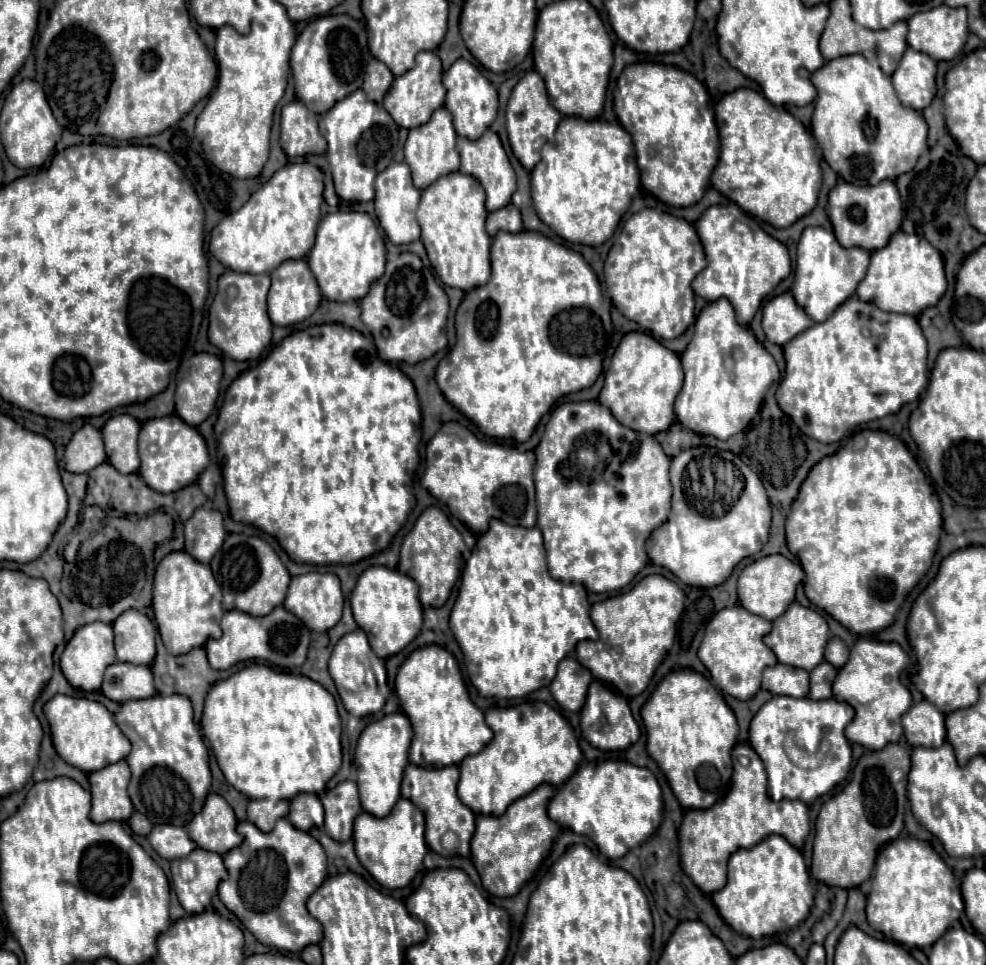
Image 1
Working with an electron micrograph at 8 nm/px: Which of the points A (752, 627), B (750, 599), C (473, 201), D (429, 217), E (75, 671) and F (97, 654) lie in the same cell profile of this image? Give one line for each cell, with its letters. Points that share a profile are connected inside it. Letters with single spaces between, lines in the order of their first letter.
A
B
C D
E F

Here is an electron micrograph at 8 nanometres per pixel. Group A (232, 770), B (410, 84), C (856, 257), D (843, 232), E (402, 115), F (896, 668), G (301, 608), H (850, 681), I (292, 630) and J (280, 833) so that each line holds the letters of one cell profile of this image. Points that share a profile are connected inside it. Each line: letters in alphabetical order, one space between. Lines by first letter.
A
B E
C
D
F H
G
I
J

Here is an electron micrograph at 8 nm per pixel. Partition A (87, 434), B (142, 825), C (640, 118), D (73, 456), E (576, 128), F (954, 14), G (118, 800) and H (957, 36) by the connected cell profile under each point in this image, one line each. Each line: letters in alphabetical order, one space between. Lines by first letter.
A D
B
C
E
F H
G

